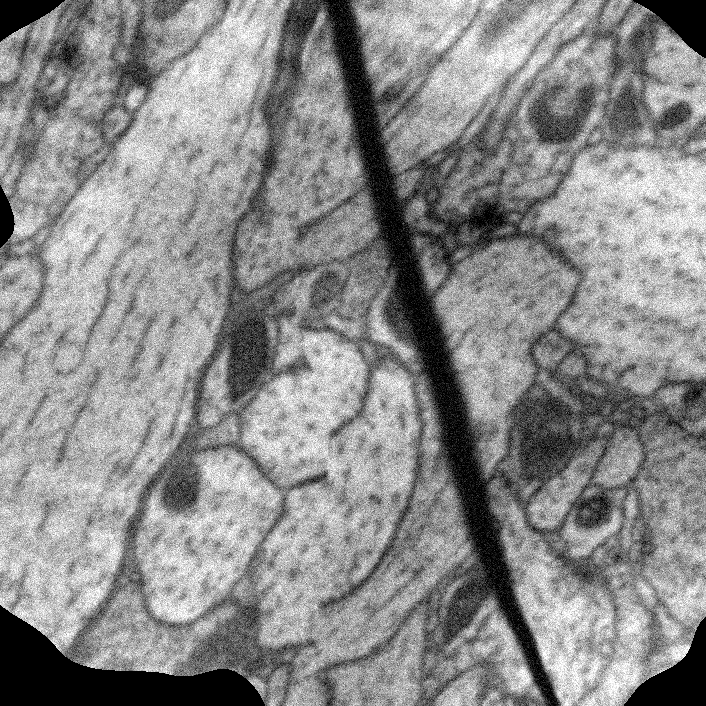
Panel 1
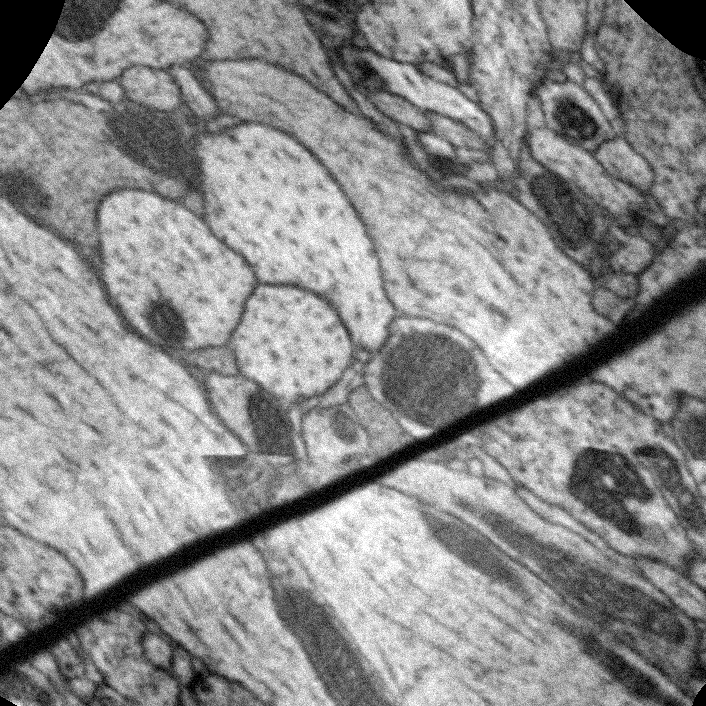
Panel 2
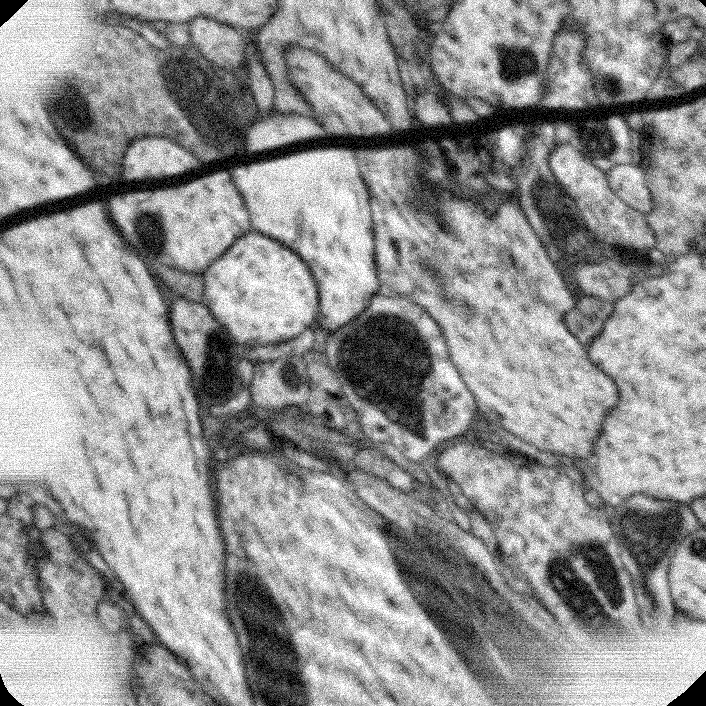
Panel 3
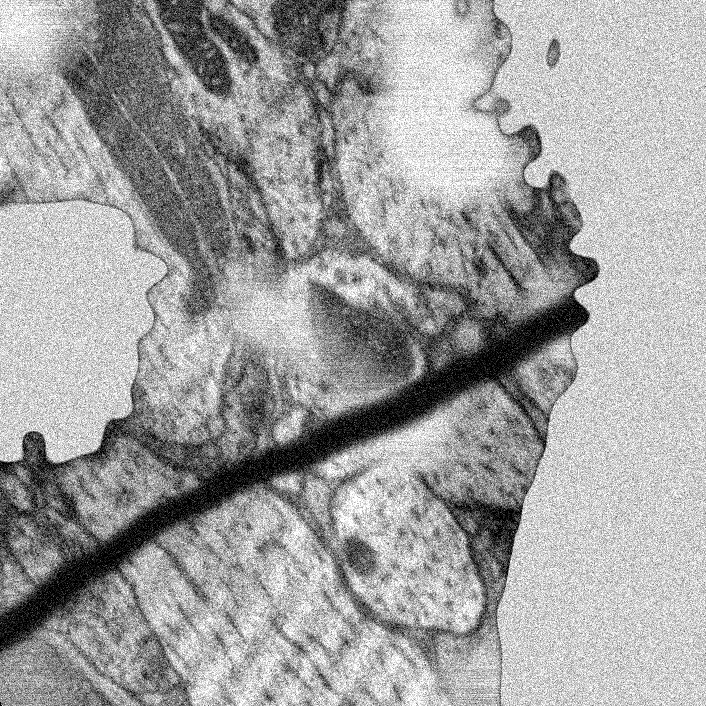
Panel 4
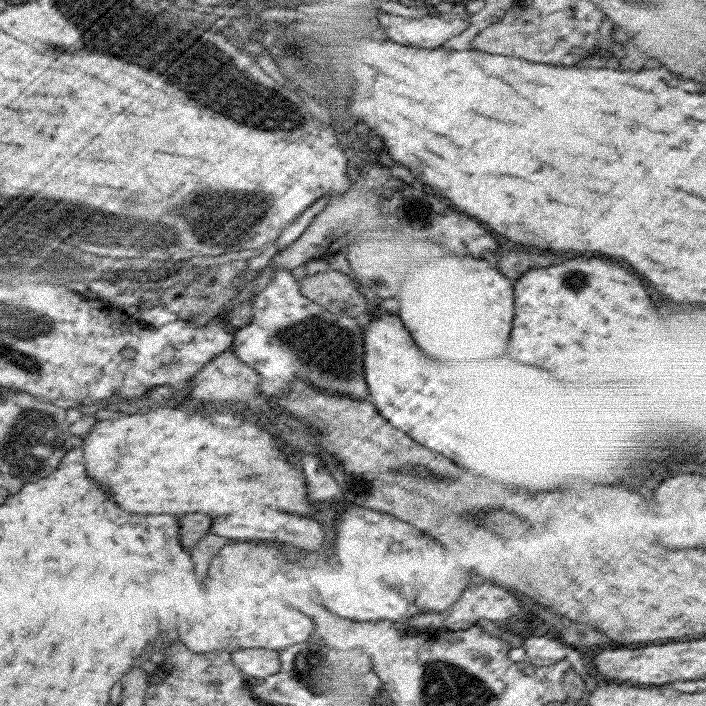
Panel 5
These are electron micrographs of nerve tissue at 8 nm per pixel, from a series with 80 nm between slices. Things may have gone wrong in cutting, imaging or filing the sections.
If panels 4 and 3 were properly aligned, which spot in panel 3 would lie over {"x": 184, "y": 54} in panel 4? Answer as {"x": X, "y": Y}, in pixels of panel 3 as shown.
{"x": 572, "y": 623}

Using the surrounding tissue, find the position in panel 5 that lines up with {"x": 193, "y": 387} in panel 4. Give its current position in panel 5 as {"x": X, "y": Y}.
{"x": 300, "y": 187}

